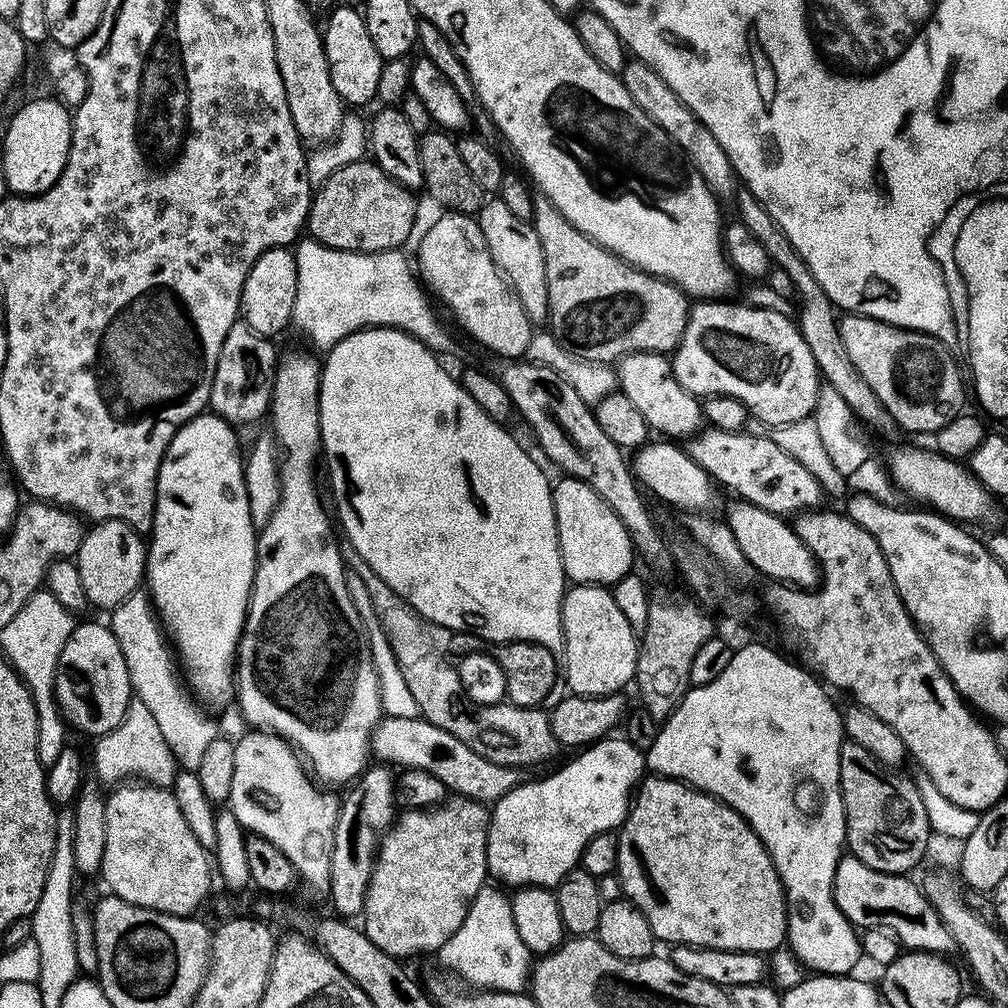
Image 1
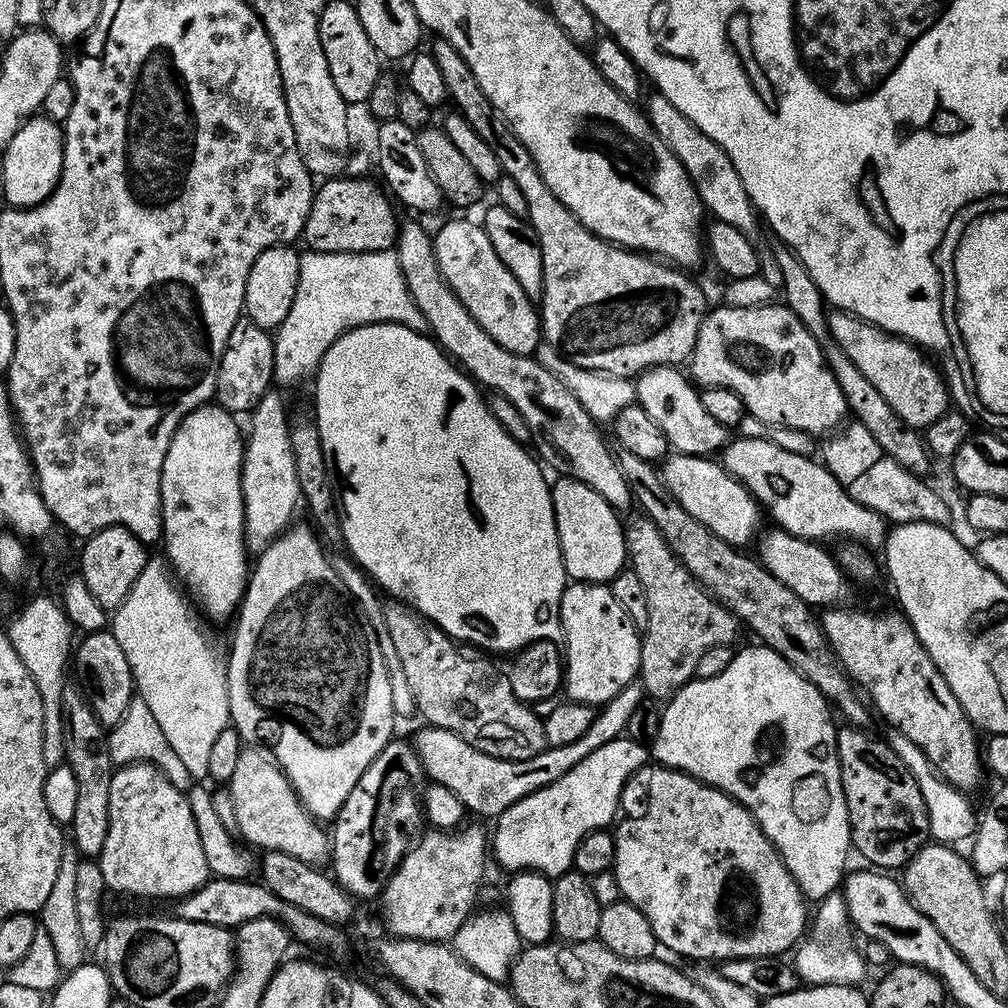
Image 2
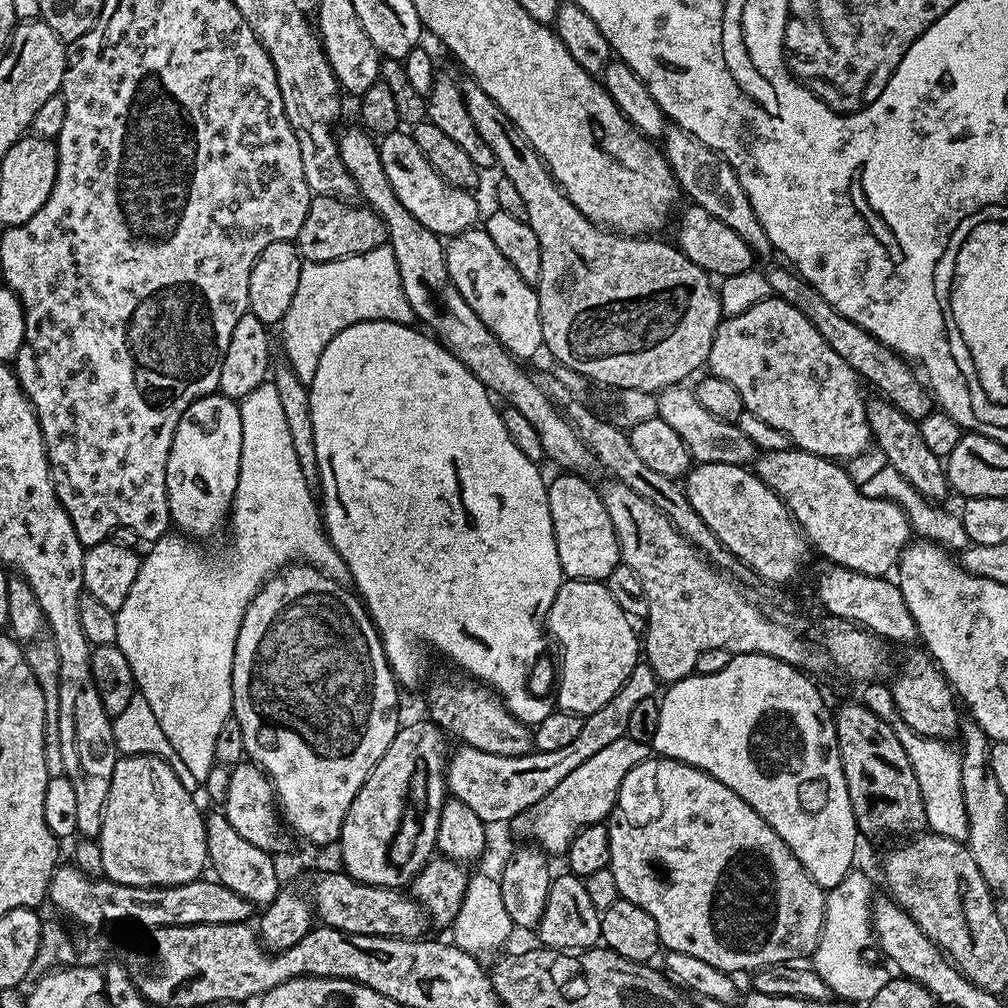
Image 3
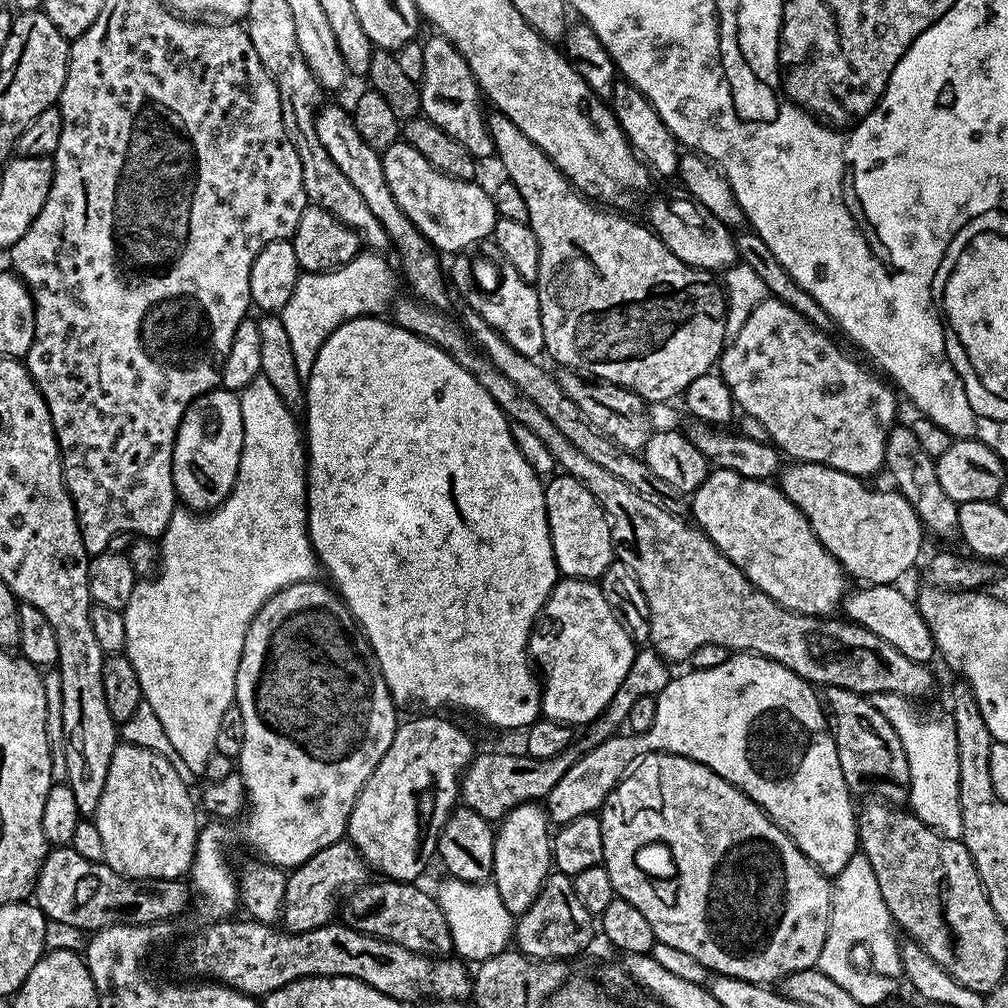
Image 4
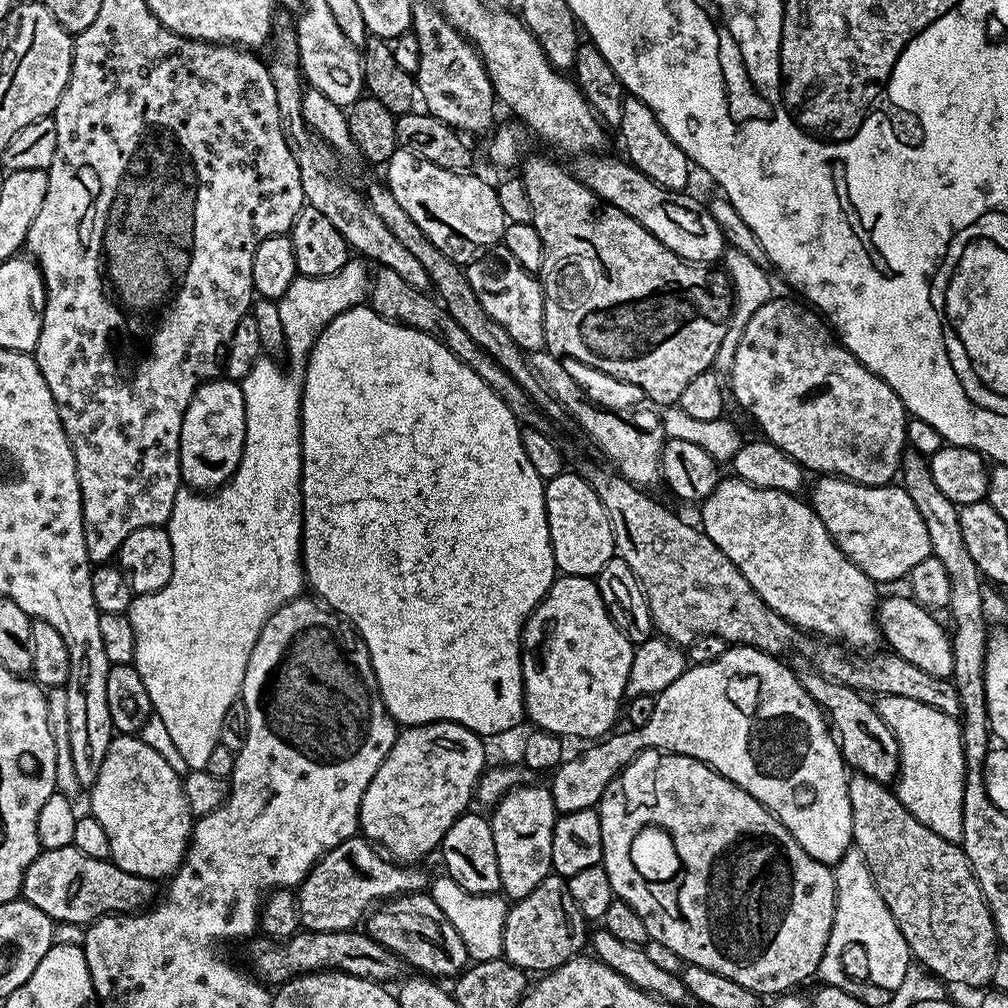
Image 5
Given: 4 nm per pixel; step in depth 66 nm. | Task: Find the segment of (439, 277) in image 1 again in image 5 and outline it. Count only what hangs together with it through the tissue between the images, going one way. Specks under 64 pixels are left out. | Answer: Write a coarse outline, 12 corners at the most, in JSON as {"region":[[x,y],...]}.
{"region":[[468,261],[482,310],[518,342],[544,348],[544,295],[518,261]]}

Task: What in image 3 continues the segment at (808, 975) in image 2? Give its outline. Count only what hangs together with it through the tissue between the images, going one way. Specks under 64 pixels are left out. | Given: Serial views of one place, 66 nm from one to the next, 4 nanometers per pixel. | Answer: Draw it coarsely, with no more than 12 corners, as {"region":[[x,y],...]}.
{"region":[[849,872],[825,893],[810,964],[841,1001],[892,979],[868,964],[872,884]]}

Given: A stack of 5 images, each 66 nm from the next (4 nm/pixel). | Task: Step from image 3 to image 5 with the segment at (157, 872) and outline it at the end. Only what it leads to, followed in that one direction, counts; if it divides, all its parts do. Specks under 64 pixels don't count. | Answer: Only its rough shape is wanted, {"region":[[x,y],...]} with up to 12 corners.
{"region":[[113,735],[90,815],[112,863],[179,870],[194,817],[181,773],[139,735]]}

